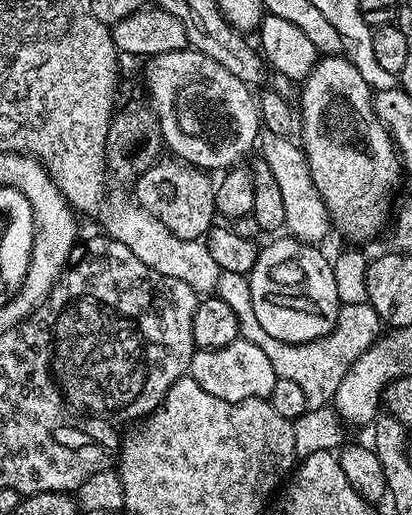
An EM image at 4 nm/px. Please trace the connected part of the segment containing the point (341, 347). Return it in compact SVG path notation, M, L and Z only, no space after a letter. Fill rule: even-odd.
M222 271L215 295L231 305L231 310L239 321L240 338L251 341L251 345L259 345L259 349L267 353L267 361L271 361L271 369L275 369L278 379L299 384L310 409L330 406L337 399L337 390L343 377L383 331L382 321L368 301L361 304L340 304L338 319L325 338L312 339L310 343L284 343L279 341L279 337L271 337L271 333L265 332L263 325L259 325L255 317L255 305L251 305L248 275Z

